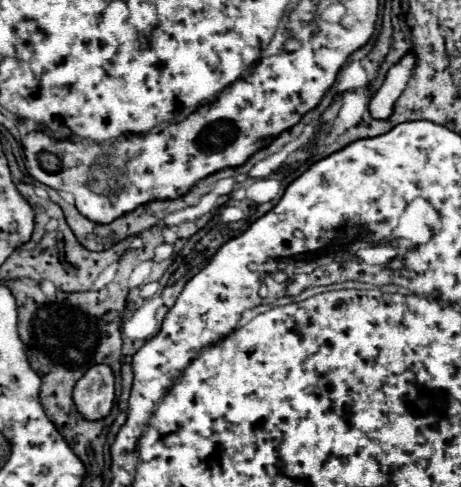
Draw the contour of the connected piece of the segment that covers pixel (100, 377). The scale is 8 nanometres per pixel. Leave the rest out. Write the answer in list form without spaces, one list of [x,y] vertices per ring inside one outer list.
[[[96,364],[74,386],[74,404],[88,420],[108,416],[114,404],[114,372],[108,364]]]

